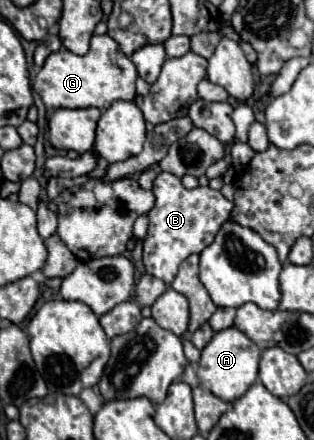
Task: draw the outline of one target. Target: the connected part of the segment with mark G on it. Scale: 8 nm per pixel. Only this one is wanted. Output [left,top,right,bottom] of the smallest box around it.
[34,35,138,109]

